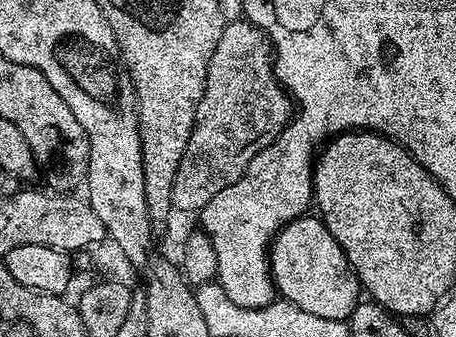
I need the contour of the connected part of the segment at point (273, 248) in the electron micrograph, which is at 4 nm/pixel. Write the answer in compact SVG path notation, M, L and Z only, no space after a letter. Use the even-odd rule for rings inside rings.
M309 213L299 219L292 219L286 227L282 227L277 232L269 249L269 272L273 274L276 294L284 302L303 309L303 313L315 313L315 317L348 320L350 313L356 309L363 291L361 284L357 282L357 274L353 272L353 267L347 261L339 241L331 237L331 233L320 218Z

